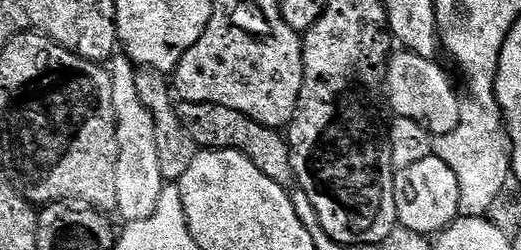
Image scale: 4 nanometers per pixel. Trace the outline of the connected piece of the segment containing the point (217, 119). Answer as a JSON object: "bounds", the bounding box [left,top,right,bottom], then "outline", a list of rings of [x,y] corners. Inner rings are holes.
{"bounds":[177,101,296,188],"outline":[[[180,101],[177,111],[183,130],[193,136],[196,147],[205,150],[236,150],[253,160],[253,164],[257,164],[257,168],[261,168],[261,172],[265,172],[265,176],[269,176],[269,180],[273,180],[277,185],[284,188],[296,185],[291,153],[286,137],[280,131],[271,130],[257,120],[249,120],[249,116],[233,112],[233,108],[225,108],[221,104]]]}

